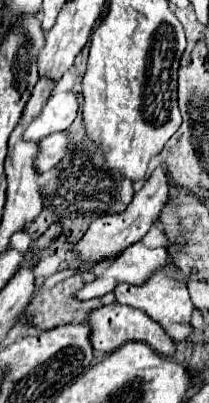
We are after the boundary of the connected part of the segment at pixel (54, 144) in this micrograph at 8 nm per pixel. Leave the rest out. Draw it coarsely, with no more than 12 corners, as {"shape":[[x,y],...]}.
{"shape":[[65,131],[43,139],[33,159],[37,173],[49,171],[65,155]]}

